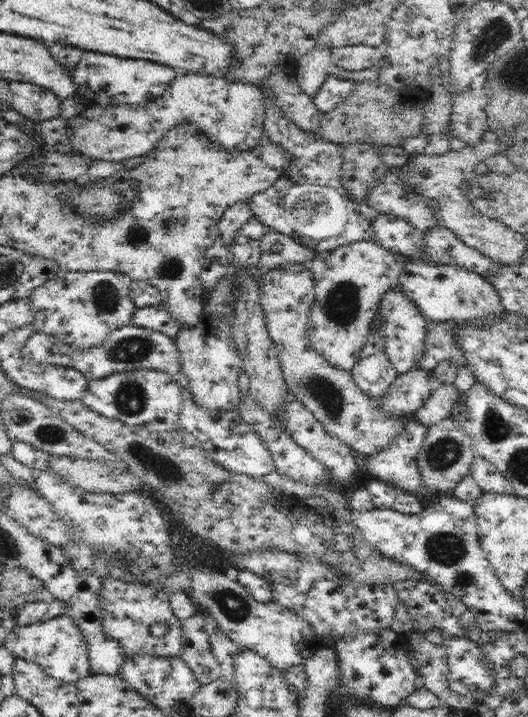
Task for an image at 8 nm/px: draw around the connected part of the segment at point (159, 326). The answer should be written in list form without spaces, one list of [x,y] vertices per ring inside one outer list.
[[[162,303],[136,308],[134,314],[132,314],[131,322],[139,327],[162,332],[173,338],[180,330],[180,325],[176,323],[176,319],[170,315],[170,311]]]

